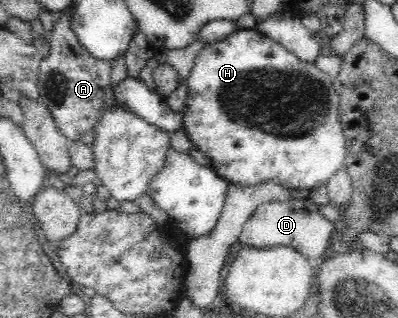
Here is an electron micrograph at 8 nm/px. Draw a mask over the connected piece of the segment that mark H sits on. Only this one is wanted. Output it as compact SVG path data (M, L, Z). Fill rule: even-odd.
M256 28L238 29L230 36L210 44L207 44L195 57L194 66L187 77L187 98L182 110L183 127L193 147L200 150L212 162L212 169L221 178L230 184L243 188L255 187L258 184L276 182L294 195L305 195L312 189L326 185L326 182L336 172L345 167L345 137L339 118L339 96L334 88L334 79L322 72L314 63L309 63L298 58L293 52L285 49L278 41L274 41L268 35L262 34Z

